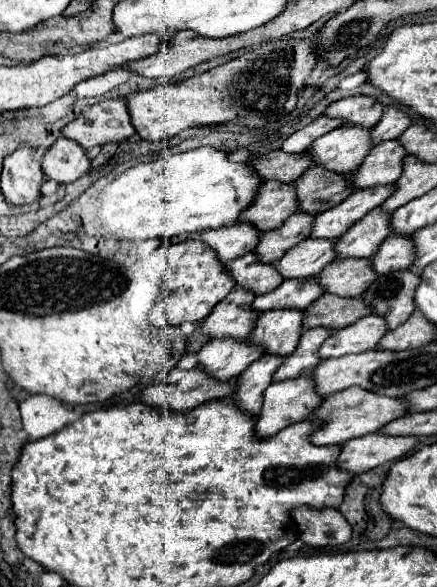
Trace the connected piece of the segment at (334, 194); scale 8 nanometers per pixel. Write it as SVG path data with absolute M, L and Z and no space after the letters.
M310 167L302 177L294 183L298 211L308 215L318 215L334 205L338 205L346 195L354 191L344 179L344 175L336 175L318 167Z

